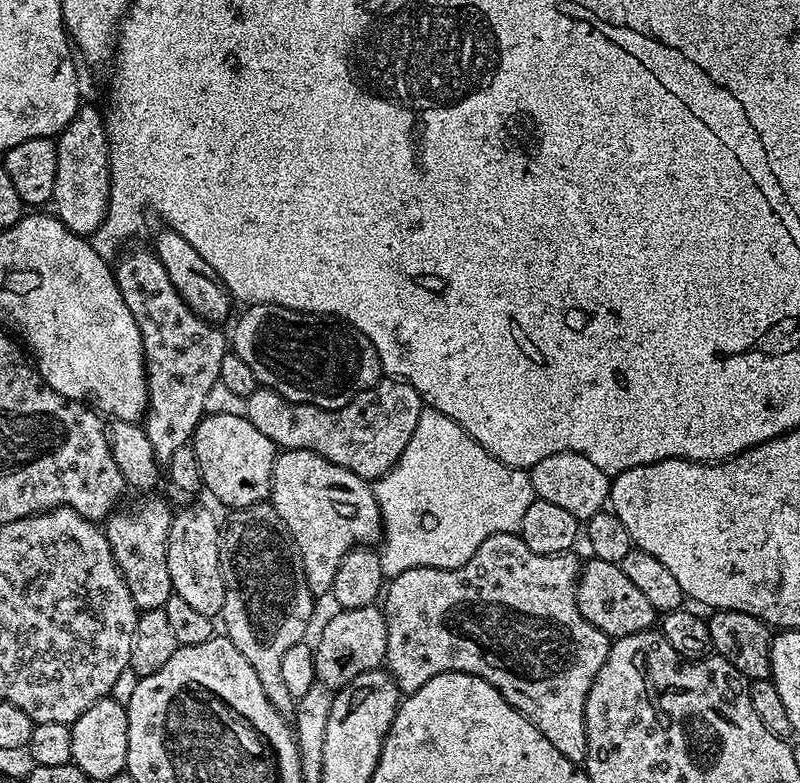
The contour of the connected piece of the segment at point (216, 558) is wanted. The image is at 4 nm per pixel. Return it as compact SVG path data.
M192 504L189 508L177 511L172 518L172 525L168 531L168 565L170 566L170 582L175 595L180 596L194 610L213 618L219 617L224 611L226 602L226 586L220 565L220 534L222 528L216 525L216 516L208 508L200 504Z

